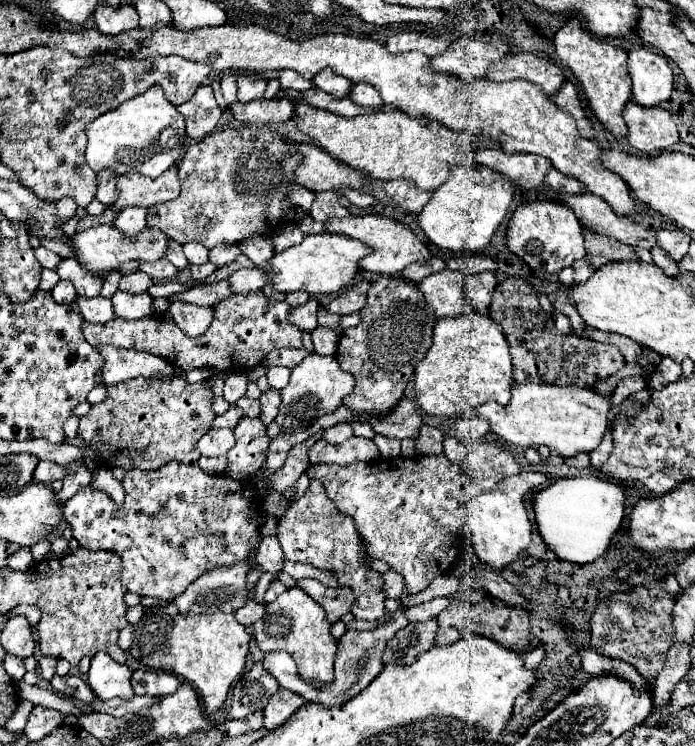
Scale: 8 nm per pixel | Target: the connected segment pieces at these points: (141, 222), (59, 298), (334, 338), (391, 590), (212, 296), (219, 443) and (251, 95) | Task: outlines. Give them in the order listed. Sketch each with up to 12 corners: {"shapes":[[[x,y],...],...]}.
{"shapes":[[[126,207],[114,225],[126,235],[146,227],[146,207]],[[60,281],[52,291],[56,303],[74,303],[76,289],[70,281]],[[334,329],[312,331],[314,353],[334,355],[338,335]],[[388,569],[382,573],[382,591],[398,599],[406,593],[400,573]],[[228,281],[194,285],[168,297],[170,303],[216,305],[230,297]],[[212,429],[196,443],[206,457],[226,455],[234,447],[232,429]],[[238,75],[238,101],[262,97],[262,75]]]}

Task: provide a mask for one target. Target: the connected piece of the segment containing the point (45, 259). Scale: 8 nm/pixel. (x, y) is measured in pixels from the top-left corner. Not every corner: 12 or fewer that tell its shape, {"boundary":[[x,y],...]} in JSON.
{"boundary":[[44,247],[36,249],[42,267],[56,269],[60,257]]}

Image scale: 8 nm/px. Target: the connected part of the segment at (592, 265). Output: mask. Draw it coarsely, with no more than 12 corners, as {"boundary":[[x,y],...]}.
{"boundary":[[584,227],[586,269],[574,269],[584,283],[606,263],[638,261],[634,247]]}

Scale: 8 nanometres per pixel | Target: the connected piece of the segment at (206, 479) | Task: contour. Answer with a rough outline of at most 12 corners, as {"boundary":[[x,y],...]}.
{"boundary":[[172,461],[64,503],[80,547],[172,601],[248,557],[254,481]]}

